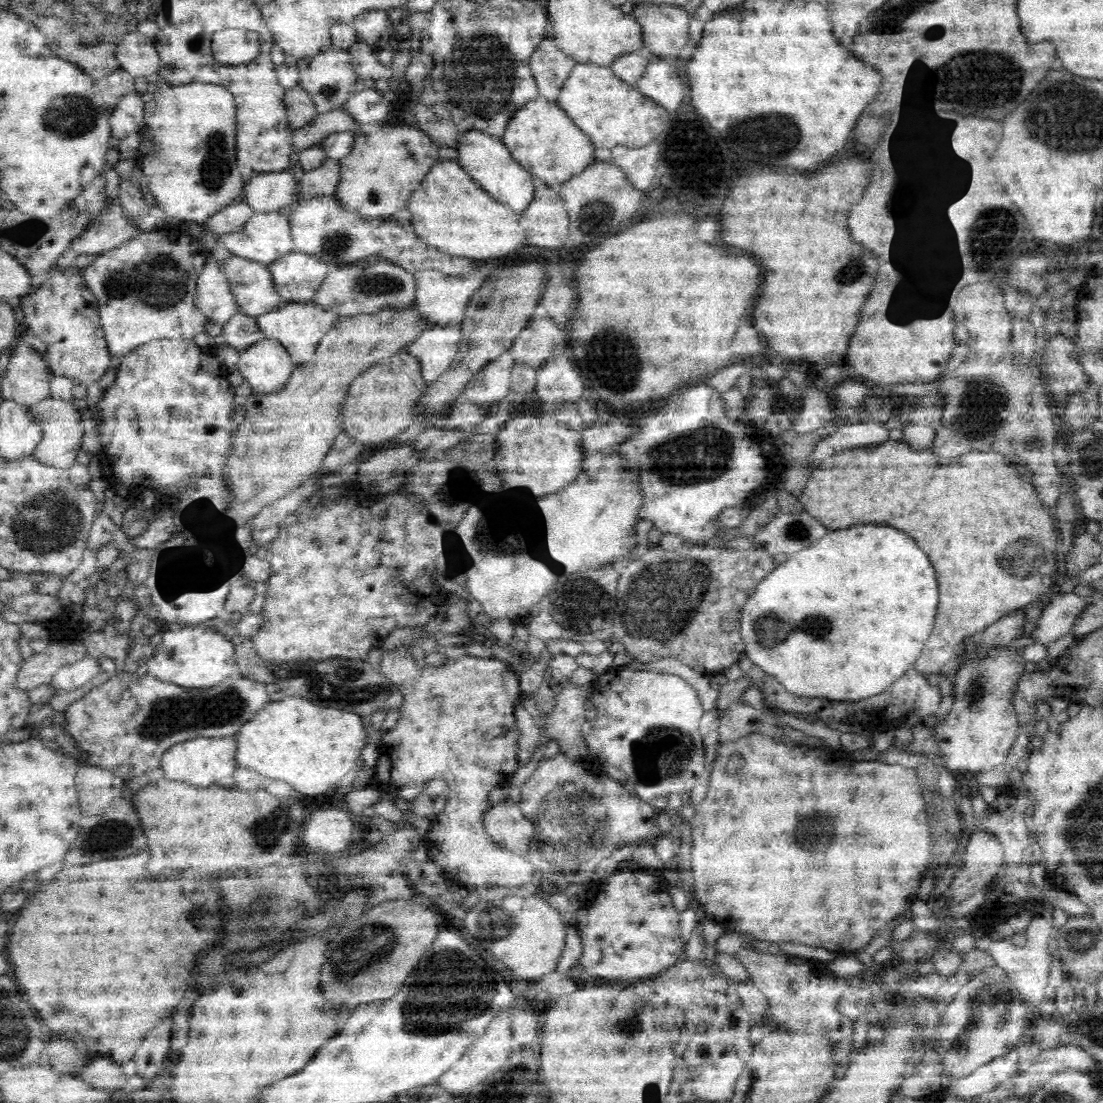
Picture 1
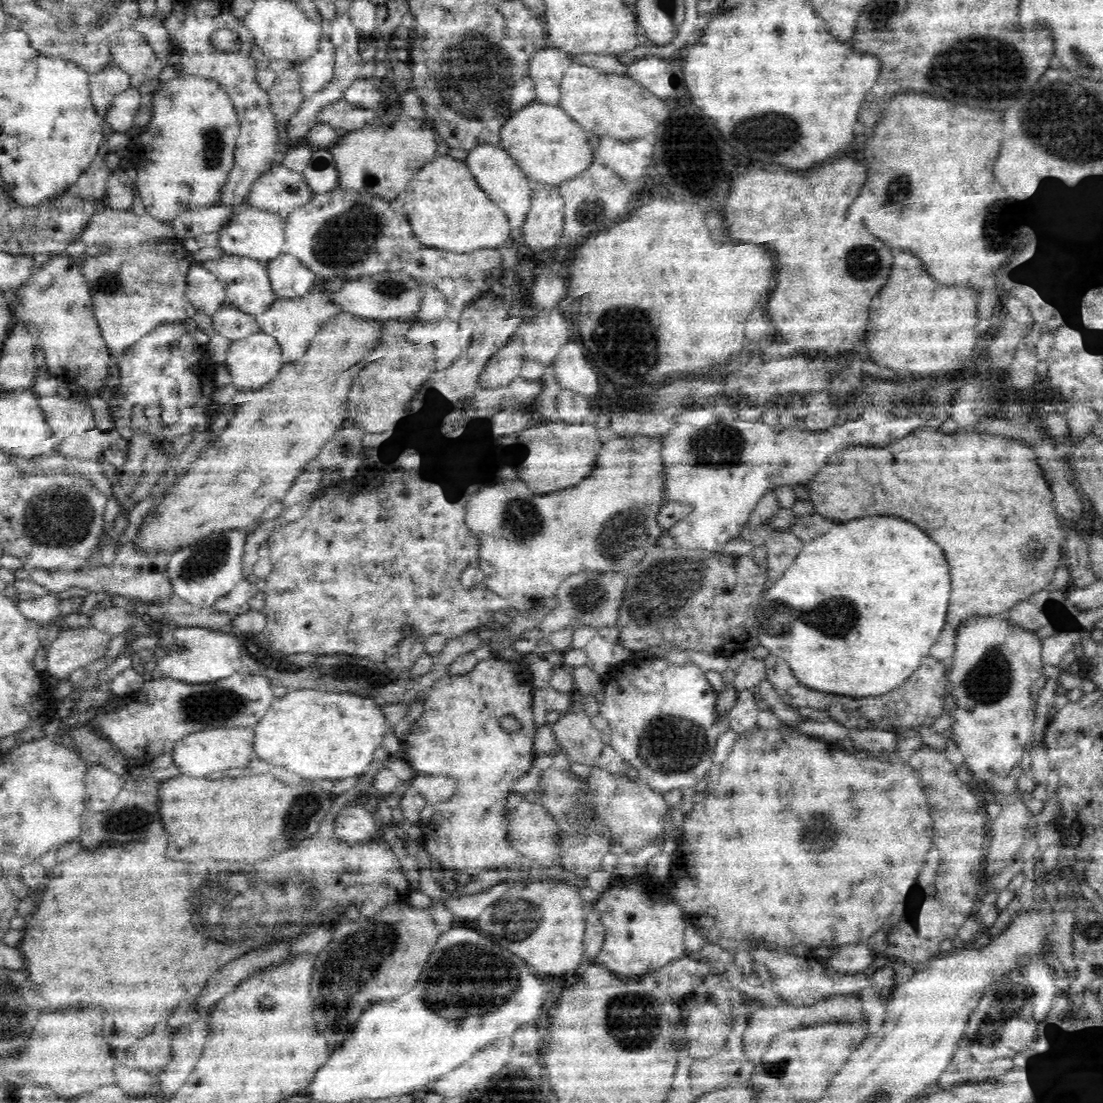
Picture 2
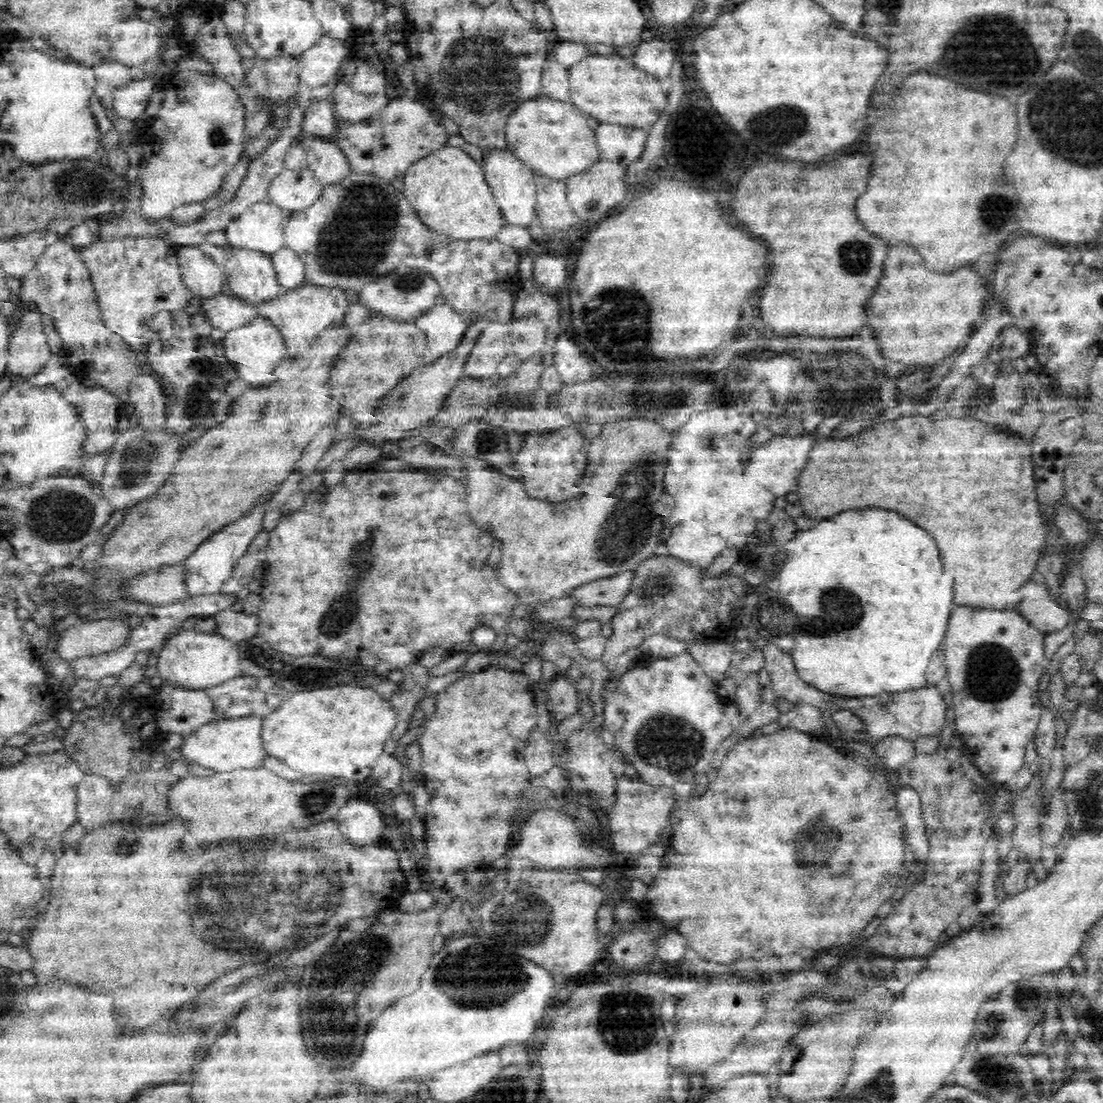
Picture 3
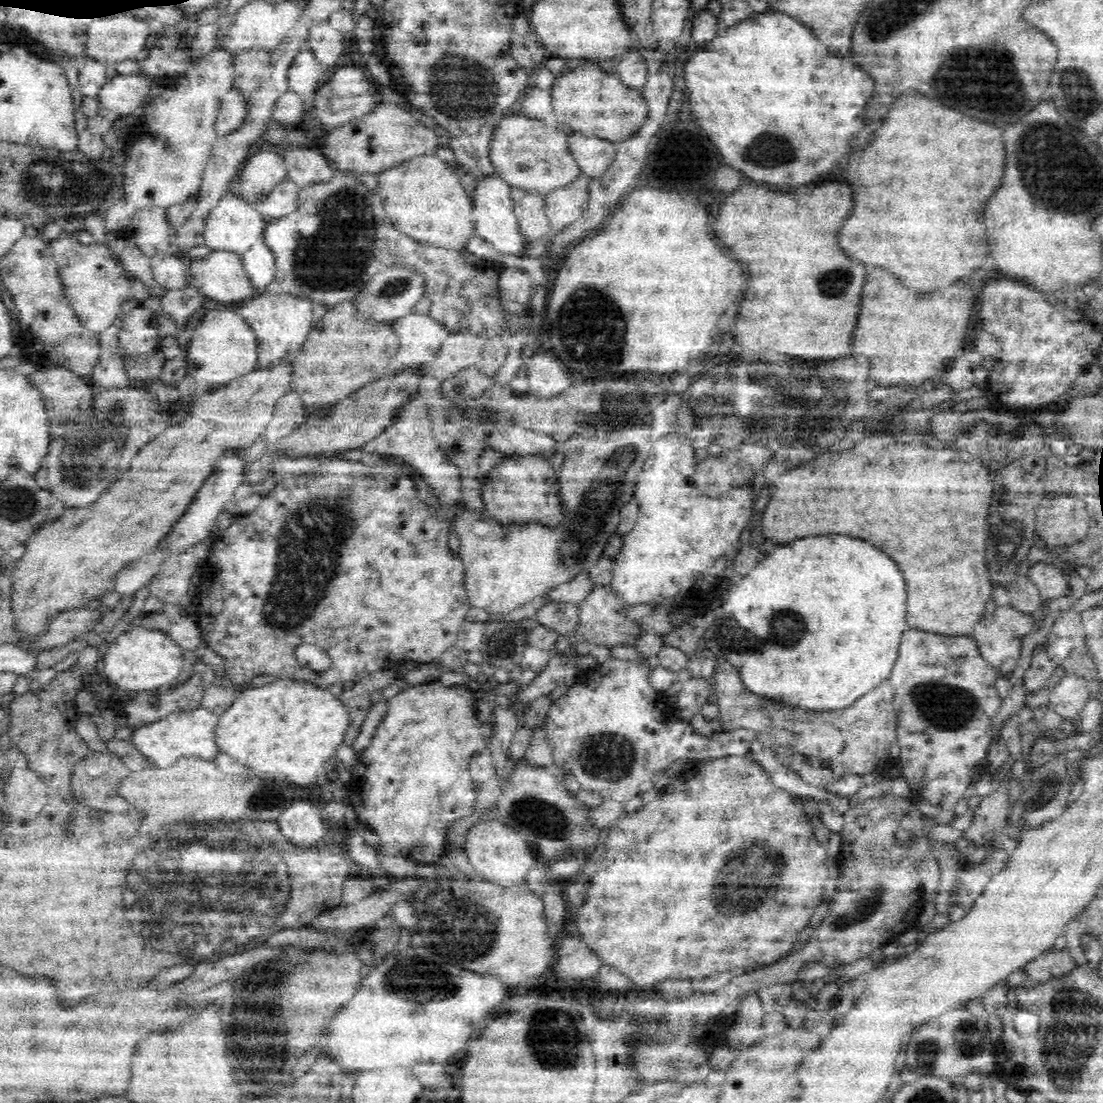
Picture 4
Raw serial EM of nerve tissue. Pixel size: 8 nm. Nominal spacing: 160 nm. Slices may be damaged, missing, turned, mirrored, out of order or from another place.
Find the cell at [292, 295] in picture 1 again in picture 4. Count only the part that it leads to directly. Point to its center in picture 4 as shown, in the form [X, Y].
[260, 260]

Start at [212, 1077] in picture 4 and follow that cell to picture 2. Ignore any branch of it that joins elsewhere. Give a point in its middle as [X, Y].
[263, 1049]

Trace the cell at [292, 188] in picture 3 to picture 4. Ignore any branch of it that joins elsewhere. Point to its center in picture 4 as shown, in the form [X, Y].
[284, 201]

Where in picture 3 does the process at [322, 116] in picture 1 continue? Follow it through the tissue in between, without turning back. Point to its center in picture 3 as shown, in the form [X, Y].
[350, 105]

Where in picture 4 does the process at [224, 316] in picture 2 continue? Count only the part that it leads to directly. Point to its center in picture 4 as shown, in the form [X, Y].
[181, 304]

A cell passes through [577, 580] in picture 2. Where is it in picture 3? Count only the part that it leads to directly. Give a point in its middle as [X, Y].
[612, 591]

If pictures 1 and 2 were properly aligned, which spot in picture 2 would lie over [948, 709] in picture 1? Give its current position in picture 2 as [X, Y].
[956, 707]

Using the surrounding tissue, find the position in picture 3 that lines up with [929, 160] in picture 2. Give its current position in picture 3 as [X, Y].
[931, 156]

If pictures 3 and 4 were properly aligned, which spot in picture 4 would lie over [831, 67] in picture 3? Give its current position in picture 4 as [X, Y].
[811, 98]

